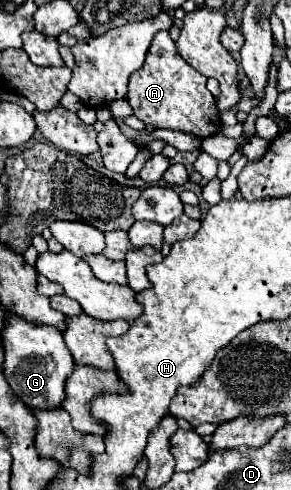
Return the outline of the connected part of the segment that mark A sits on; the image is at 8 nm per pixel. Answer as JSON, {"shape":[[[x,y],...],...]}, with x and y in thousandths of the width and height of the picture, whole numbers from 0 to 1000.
{"shape":[[[553,61],[533,69],[485,143],[450,151],[436,204],[457,216],[464,237],[485,241],[498,253],[526,253],[540,261],[622,265],[711,282],[753,269],[759,249],[739,200],[704,171],[711,159],[698,151],[677,151],[677,143],[663,143],[663,135],[649,135],[622,118],[622,110],[608,110],[601,86],[588,82],[581,65]]]}

